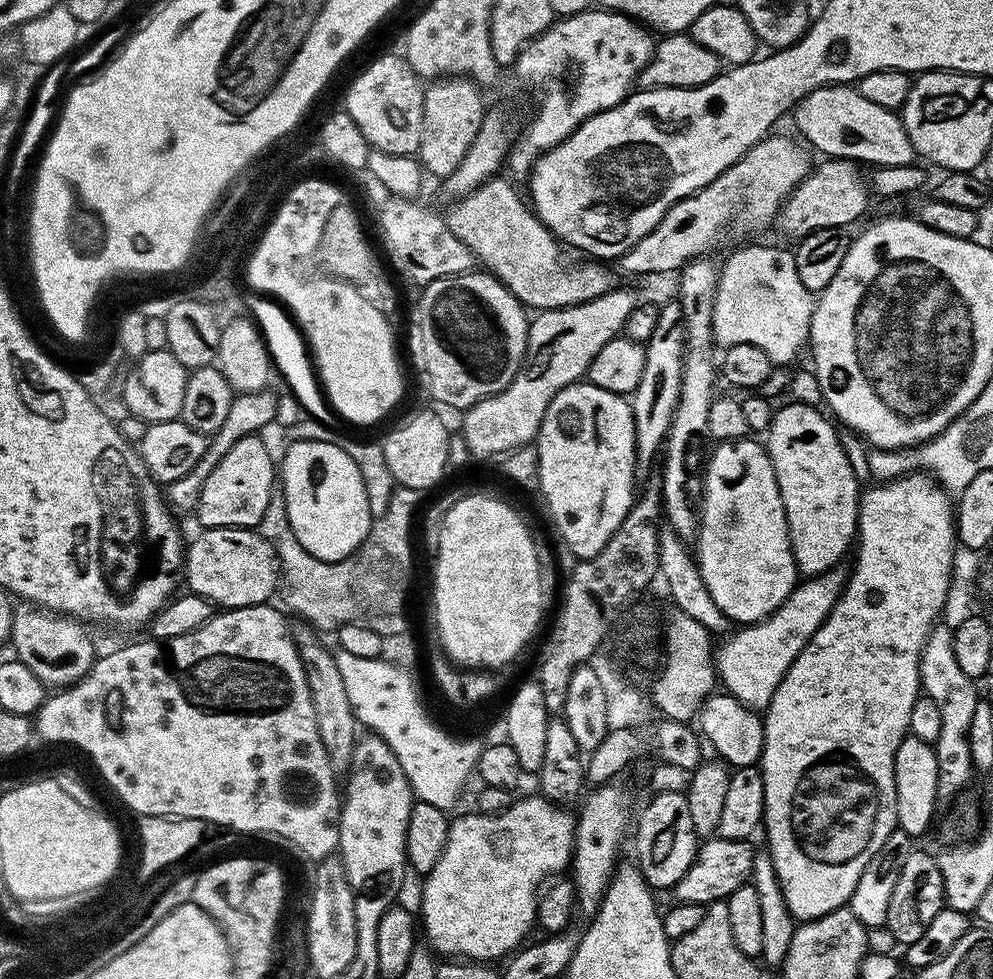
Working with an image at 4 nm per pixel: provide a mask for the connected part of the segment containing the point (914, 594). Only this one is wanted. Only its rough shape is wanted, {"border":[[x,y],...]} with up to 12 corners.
{"border":[[858,500],[856,569],[763,713],[788,913],[897,831],[954,504]]}

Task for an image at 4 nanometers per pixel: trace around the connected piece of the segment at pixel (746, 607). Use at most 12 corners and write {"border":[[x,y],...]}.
{"border":[[763,443],[704,476],[694,547],[710,598],[740,626],[798,583]]}

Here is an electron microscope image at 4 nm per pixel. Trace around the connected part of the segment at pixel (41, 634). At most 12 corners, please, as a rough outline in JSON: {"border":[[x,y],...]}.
{"border":[[15,609],[13,653],[52,690],[71,688],[98,651],[80,622]]}

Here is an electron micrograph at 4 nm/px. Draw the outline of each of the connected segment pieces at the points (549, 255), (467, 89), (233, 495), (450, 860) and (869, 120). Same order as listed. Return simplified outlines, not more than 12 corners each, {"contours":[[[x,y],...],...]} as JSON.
{"contours":[[[497,174],[448,228],[528,310],[568,300],[561,241]],[[438,78],[424,89],[418,159],[445,178],[486,113],[481,85]],[[262,437],[205,480],[203,527],[259,529],[278,480]],[[535,794],[453,819],[422,880],[423,939],[515,953],[576,816]],[[825,84],[796,105],[821,157],[881,168],[917,159],[893,109]]]}

